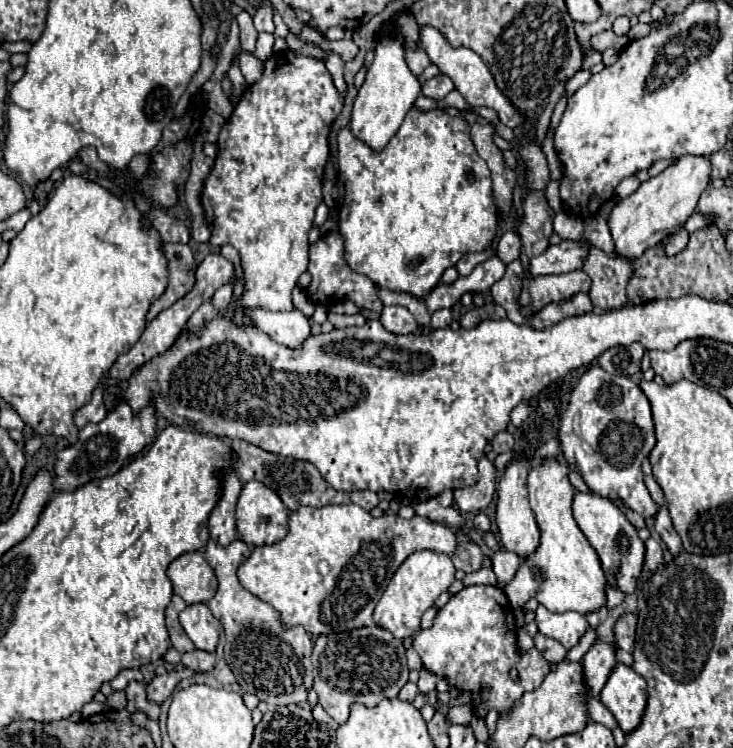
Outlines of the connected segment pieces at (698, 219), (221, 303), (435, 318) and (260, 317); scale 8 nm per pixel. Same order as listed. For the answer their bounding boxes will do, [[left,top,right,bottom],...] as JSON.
[[683,213,710,234],[212,282,234,310],[428,308,452,330],[244,308,310,348]]

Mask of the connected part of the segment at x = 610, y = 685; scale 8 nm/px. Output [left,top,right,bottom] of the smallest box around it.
[600,662,646,732]

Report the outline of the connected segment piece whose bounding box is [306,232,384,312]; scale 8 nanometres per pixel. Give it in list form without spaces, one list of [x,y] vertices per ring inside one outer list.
[[[340,232],[322,234],[314,244],[310,244],[308,272],[312,276],[312,282],[306,288],[306,294],[314,304],[332,304],[336,300],[350,300],[356,306],[368,308],[374,312],[380,312],[384,306],[380,296],[378,296],[378,286],[370,278],[366,278],[364,274],[350,270],[350,266],[346,264],[346,260],[344,260],[344,238]]]

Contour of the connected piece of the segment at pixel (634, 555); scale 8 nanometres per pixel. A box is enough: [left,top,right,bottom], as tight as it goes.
[572,492,644,594]

